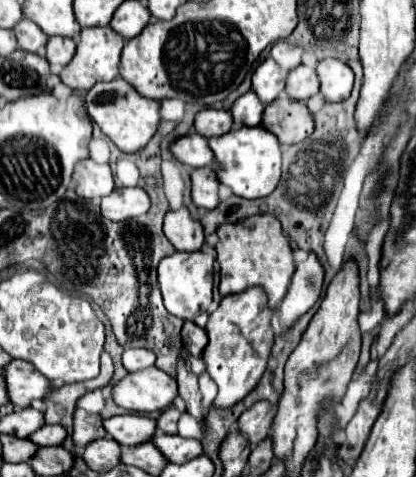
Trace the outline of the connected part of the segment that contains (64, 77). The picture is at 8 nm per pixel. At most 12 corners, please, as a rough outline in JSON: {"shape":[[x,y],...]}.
{"shape":[[107,27],[81,29],[59,73],[75,93],[119,75],[125,41]]}

